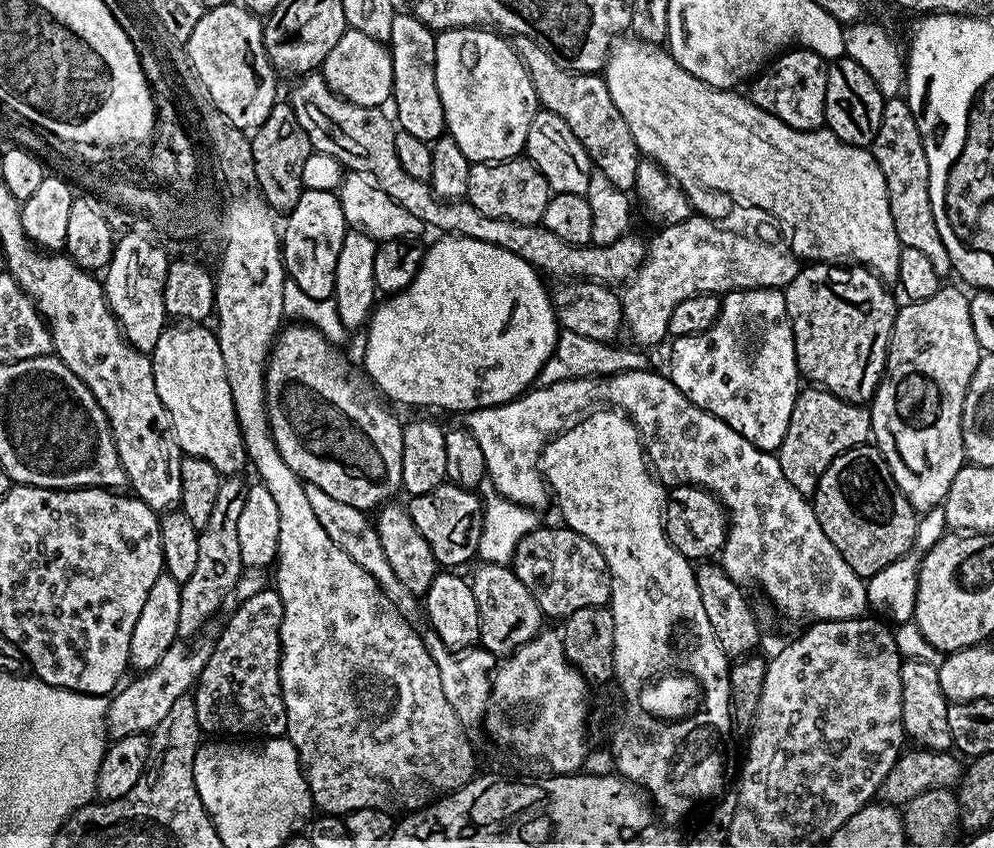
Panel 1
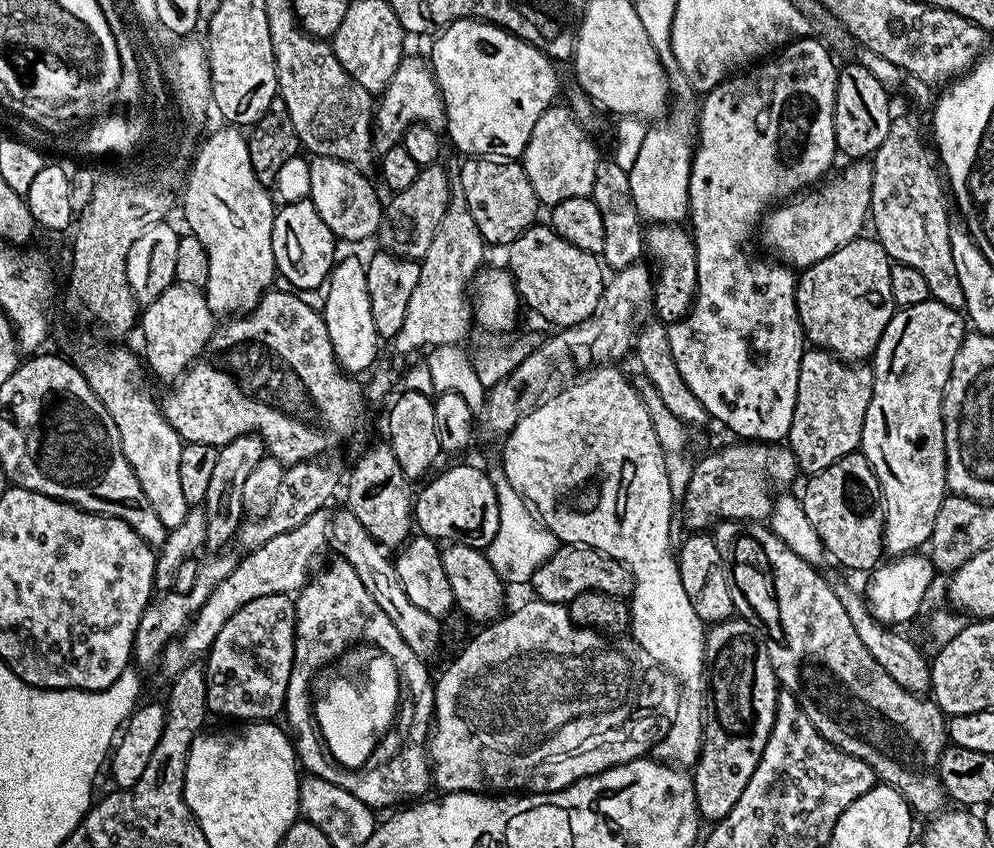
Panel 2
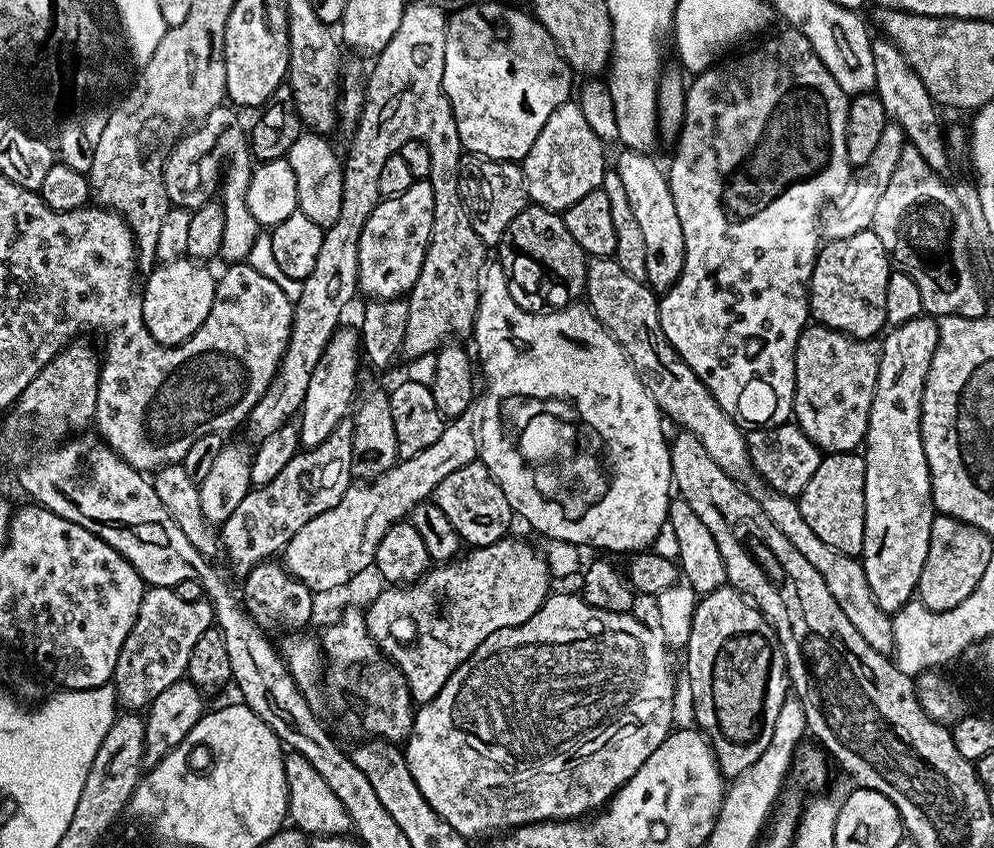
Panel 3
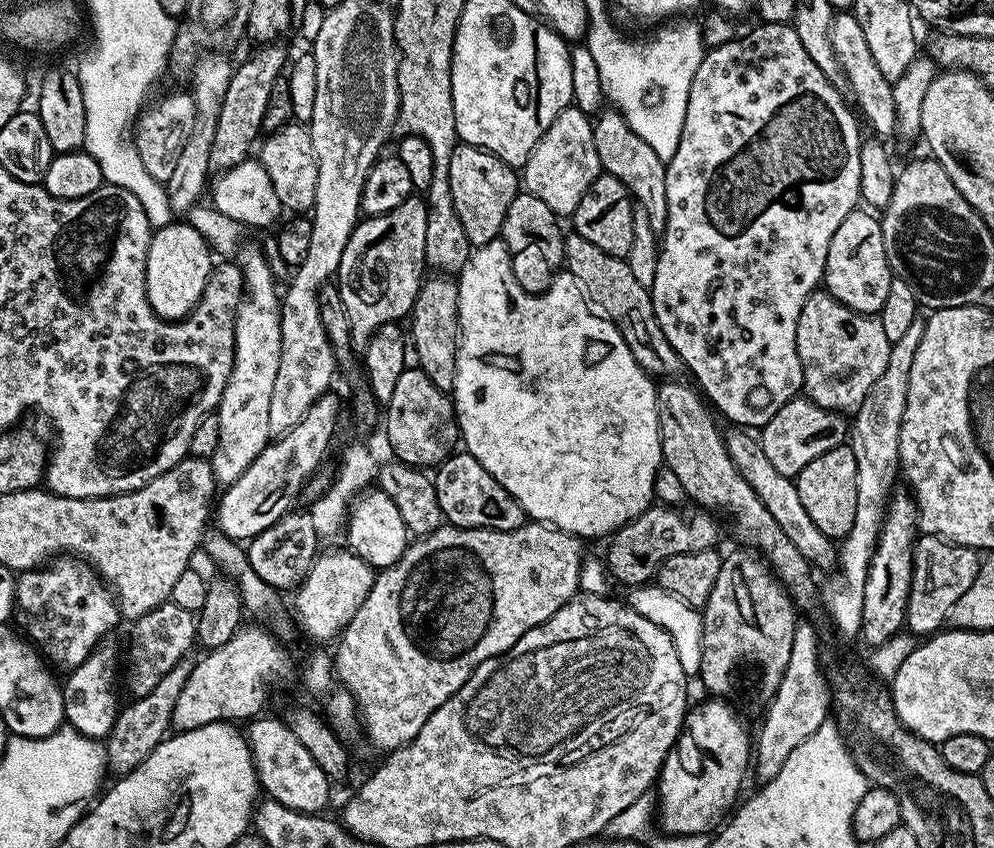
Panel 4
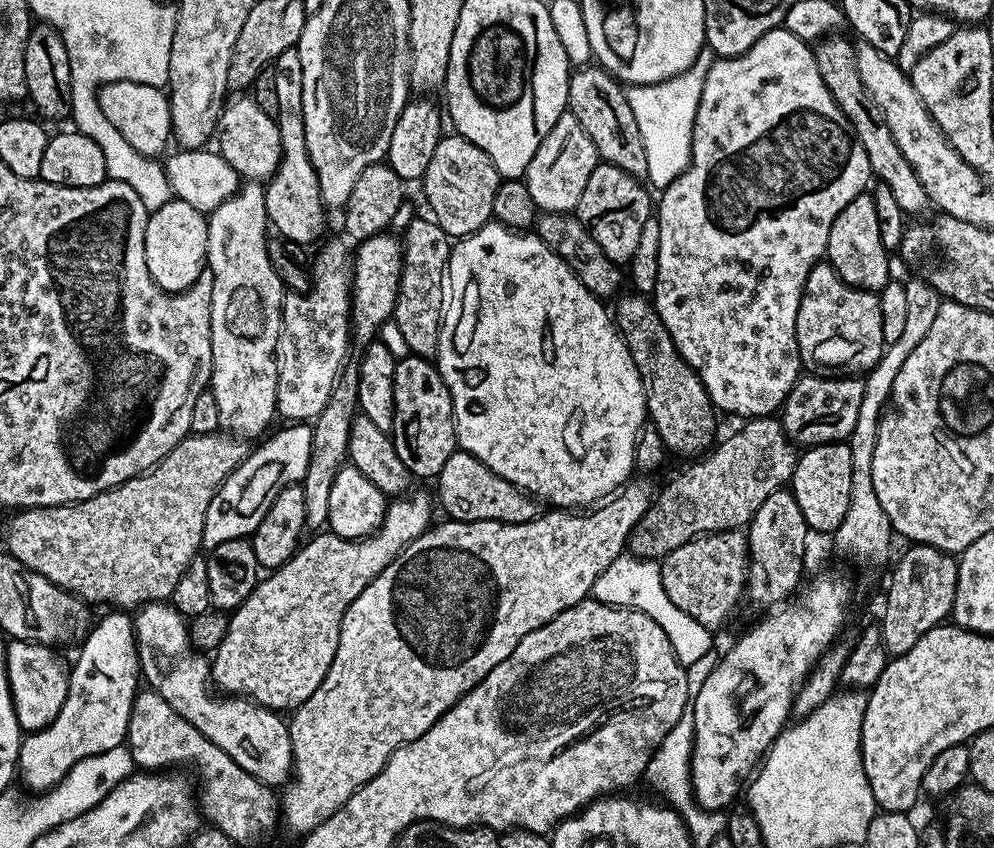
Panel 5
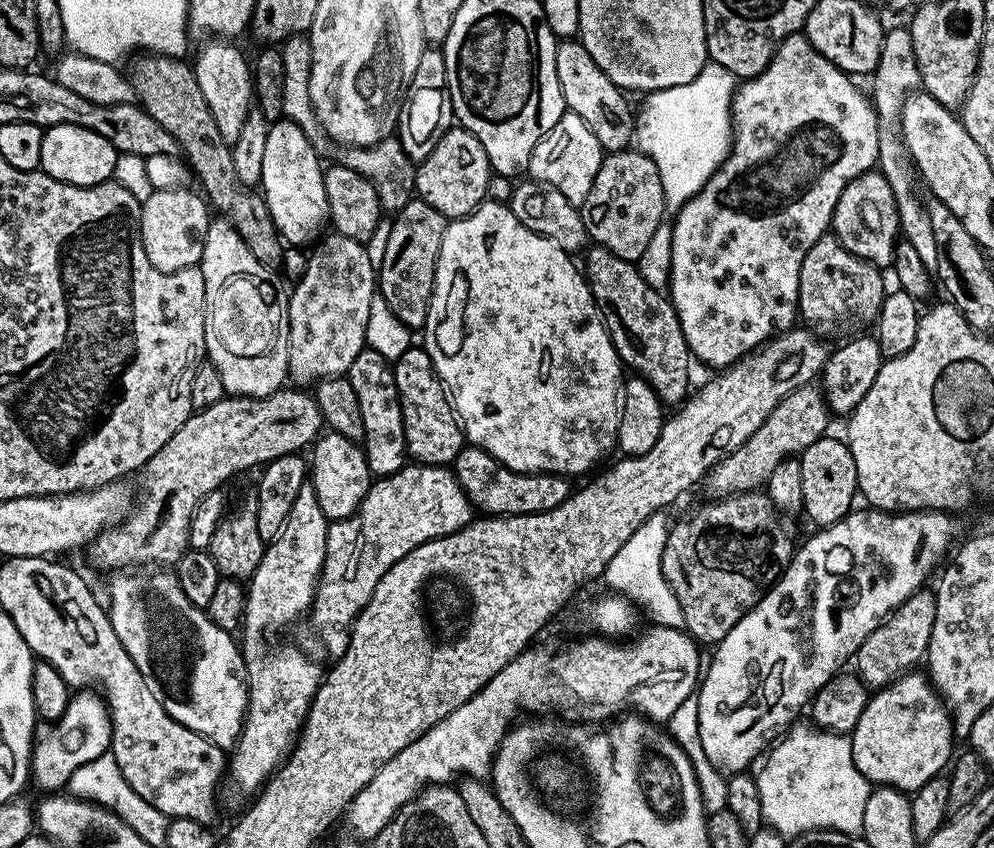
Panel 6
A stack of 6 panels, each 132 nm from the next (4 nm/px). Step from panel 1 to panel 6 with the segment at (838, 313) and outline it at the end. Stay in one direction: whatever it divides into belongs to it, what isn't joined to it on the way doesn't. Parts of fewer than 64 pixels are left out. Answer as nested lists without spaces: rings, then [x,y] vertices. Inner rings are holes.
[[[879,170],[863,172],[848,183],[846,190],[842,190],[842,198],[838,198],[838,206],[832,215],[831,231],[838,242],[850,250],[850,254],[881,270],[891,265],[900,236],[898,206],[894,202],[894,190],[890,190],[890,182],[886,182]]]

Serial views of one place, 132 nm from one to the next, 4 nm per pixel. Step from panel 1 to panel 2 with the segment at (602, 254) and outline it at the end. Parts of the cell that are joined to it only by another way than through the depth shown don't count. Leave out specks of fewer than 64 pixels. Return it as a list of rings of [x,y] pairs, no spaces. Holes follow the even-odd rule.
[[[275,4],[271,5],[268,21],[270,22],[270,42],[274,50],[274,58],[276,59],[276,87],[278,89],[279,99],[283,100],[286,110],[290,114],[290,122],[294,122],[294,130],[298,134],[301,145],[305,149],[309,148],[312,151],[313,157],[325,156],[326,158],[334,158],[338,162],[346,162],[351,168],[356,168],[360,172],[371,173],[371,168],[374,168],[374,156],[372,160],[372,132],[374,136],[374,96],[373,93],[367,92],[362,86],[358,86],[358,82],[354,82],[354,78],[350,78],[350,74],[346,74],[346,70],[338,62],[338,58],[334,54],[331,43],[327,39],[317,38],[308,35],[303,31],[297,21],[294,12],[290,11],[289,5]]]

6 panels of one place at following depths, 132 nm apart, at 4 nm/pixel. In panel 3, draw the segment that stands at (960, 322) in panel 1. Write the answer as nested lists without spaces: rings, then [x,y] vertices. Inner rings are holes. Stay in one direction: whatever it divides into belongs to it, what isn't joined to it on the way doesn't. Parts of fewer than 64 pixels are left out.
[[[921,314],[910,322],[895,325],[891,331],[883,337],[880,344],[878,382],[874,390],[874,402],[870,406],[868,434],[862,445],[866,498],[862,563],[874,602],[882,611],[895,614],[903,604],[917,595],[922,566],[926,566],[926,550],[930,550],[930,526],[934,515],[932,479],[926,462],[926,450],[920,437],[920,415],[926,374],[938,346],[940,325],[935,319]]]

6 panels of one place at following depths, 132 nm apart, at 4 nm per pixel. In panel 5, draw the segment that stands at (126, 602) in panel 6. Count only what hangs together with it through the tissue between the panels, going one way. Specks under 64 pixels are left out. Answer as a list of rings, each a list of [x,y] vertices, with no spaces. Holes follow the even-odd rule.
[[[171,603],[145,604],[135,613],[134,627],[136,629],[136,646],[140,654],[140,670],[143,679],[152,683],[149,685],[155,692],[175,712],[182,714],[182,718],[186,718],[186,722],[190,722],[190,726],[194,726],[210,742],[214,742],[214,746],[218,746],[223,752],[230,754],[230,758],[234,758],[234,762],[238,762],[238,766],[242,766],[242,770],[254,774],[254,778],[258,778],[263,784],[269,786],[287,785],[294,769],[292,766],[292,743],[285,717],[280,717],[283,715],[279,711],[255,704],[251,698],[224,694],[219,697],[221,700],[215,700],[212,697],[213,689],[210,687],[209,657],[192,647],[185,617],[181,616]]]

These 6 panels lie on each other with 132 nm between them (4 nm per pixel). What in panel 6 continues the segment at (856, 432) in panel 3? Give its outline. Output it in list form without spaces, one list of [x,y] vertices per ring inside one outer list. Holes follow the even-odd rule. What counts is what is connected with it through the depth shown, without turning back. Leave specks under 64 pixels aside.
[[[825,234],[822,238],[818,238],[818,242],[814,242],[814,246],[810,246],[810,254],[806,254],[806,258],[802,258],[802,270],[798,274],[799,319],[809,329],[820,334],[830,331],[839,320],[875,321],[886,295],[884,275],[885,273],[881,269],[875,268],[870,262],[850,254],[850,250],[846,250],[846,246],[842,246],[842,242],[838,242],[835,234]]]

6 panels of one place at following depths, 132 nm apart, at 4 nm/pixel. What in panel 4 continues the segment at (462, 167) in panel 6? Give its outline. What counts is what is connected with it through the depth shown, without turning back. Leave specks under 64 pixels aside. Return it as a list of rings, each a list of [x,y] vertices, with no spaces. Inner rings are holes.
[[[460,142],[457,143],[454,154],[450,154],[449,178],[454,210],[465,227],[470,244],[479,246],[497,239],[500,227],[504,225],[506,210],[510,210],[510,202],[514,202],[518,191],[517,169],[484,148]]]

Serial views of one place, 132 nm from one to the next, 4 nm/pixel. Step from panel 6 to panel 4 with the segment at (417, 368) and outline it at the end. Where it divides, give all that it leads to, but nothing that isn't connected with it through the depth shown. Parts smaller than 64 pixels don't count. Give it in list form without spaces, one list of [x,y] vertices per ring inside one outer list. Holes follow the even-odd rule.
[[[405,368],[386,405],[386,416],[387,412],[388,436],[397,461],[413,466],[439,466],[453,455],[458,444],[455,407],[449,393],[438,390],[420,368]]]

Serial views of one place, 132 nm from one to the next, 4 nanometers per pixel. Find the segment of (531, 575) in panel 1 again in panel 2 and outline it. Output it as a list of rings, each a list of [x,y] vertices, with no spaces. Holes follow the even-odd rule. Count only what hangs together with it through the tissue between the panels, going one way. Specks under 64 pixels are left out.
[[[560,544],[556,553],[537,570],[530,581],[530,588],[536,591],[533,593],[539,599],[565,606],[574,598],[578,598],[578,594],[587,592],[605,592],[611,596],[628,598],[631,597],[635,585],[632,571],[626,564],[610,560],[594,549],[579,544]]]

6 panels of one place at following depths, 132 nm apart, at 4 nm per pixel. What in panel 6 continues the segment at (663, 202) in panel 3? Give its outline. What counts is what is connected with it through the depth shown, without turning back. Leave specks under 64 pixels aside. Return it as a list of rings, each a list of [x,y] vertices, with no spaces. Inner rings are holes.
[[[561,39],[556,45],[554,70],[558,70],[565,109],[578,114],[578,118],[590,126],[605,153],[625,151],[634,140],[634,110],[632,112],[628,106],[621,88],[605,74],[598,62],[594,62],[594,58],[590,58],[590,50],[586,50],[579,39]]]

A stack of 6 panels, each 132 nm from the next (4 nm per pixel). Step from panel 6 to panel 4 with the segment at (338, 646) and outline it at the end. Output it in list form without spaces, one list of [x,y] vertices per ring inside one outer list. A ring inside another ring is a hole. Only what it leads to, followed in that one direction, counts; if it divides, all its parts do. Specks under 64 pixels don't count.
[[[351,550],[344,552],[321,551],[312,562],[312,569],[306,578],[295,589],[291,607],[294,609],[294,620],[312,640],[328,640],[337,635],[344,625],[352,619],[352,615],[362,606],[362,602],[370,594],[372,583],[377,573],[362,558],[358,558]],[[256,624],[240,627],[226,646],[211,649],[193,663],[190,678],[186,678],[186,686],[182,686],[182,694],[178,694],[174,705],[172,728],[176,732],[194,730],[219,720],[248,722],[263,713],[260,711],[268,700],[268,687],[275,680],[286,679],[292,664],[287,650],[280,645],[283,643],[267,627]]]

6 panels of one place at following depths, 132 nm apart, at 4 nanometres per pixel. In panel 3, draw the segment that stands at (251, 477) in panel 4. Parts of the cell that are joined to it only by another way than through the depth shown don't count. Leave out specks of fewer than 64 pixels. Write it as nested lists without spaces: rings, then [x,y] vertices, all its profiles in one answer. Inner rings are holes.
[[[337,327],[333,331],[330,342],[314,366],[314,374],[310,374],[310,386],[306,386],[304,407],[298,416],[300,442],[304,448],[313,448],[326,442],[334,426],[338,426],[349,415],[354,404],[354,397],[357,395],[356,356],[358,360],[360,351],[360,334],[355,327]]]

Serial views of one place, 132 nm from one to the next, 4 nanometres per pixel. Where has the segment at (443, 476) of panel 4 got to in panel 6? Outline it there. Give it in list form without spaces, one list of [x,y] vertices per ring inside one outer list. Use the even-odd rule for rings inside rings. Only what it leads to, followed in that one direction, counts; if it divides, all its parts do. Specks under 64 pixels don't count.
[[[475,446],[460,449],[454,461],[456,480],[468,495],[469,502],[477,513],[493,516],[525,516],[533,512],[542,514],[554,510],[572,495],[573,485],[562,476],[549,472],[515,472],[498,462],[489,452]]]

